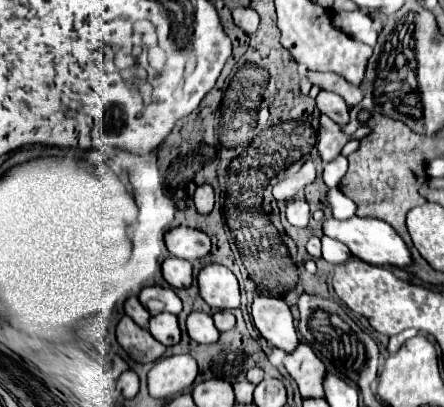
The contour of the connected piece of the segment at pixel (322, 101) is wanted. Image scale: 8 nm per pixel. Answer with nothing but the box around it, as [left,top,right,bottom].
[316,90,350,126]

